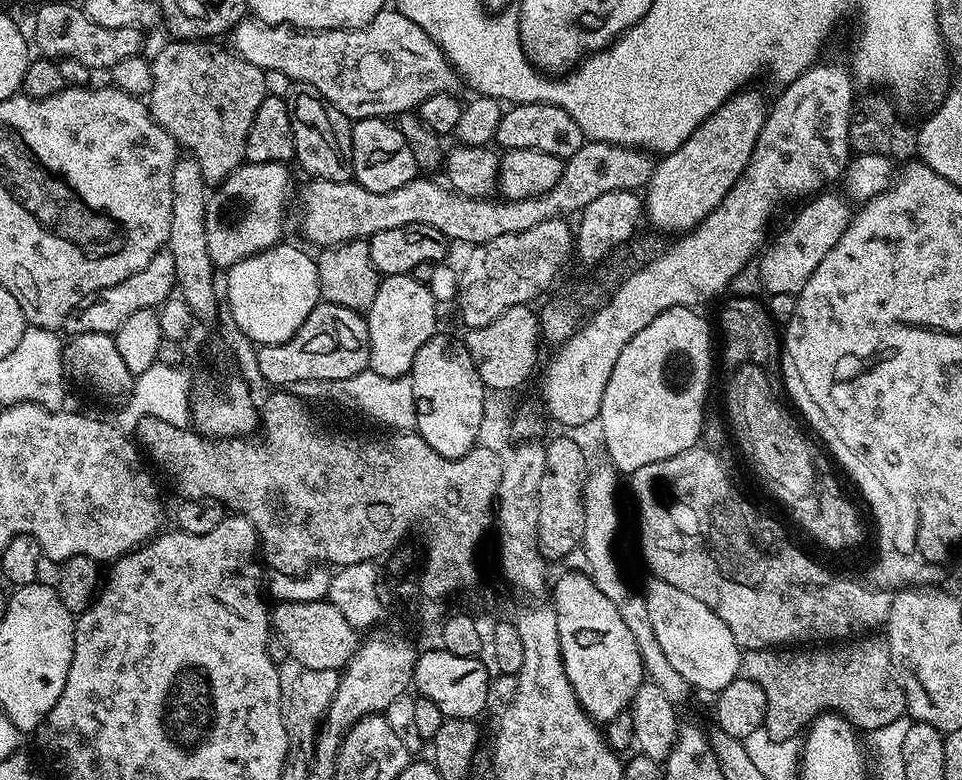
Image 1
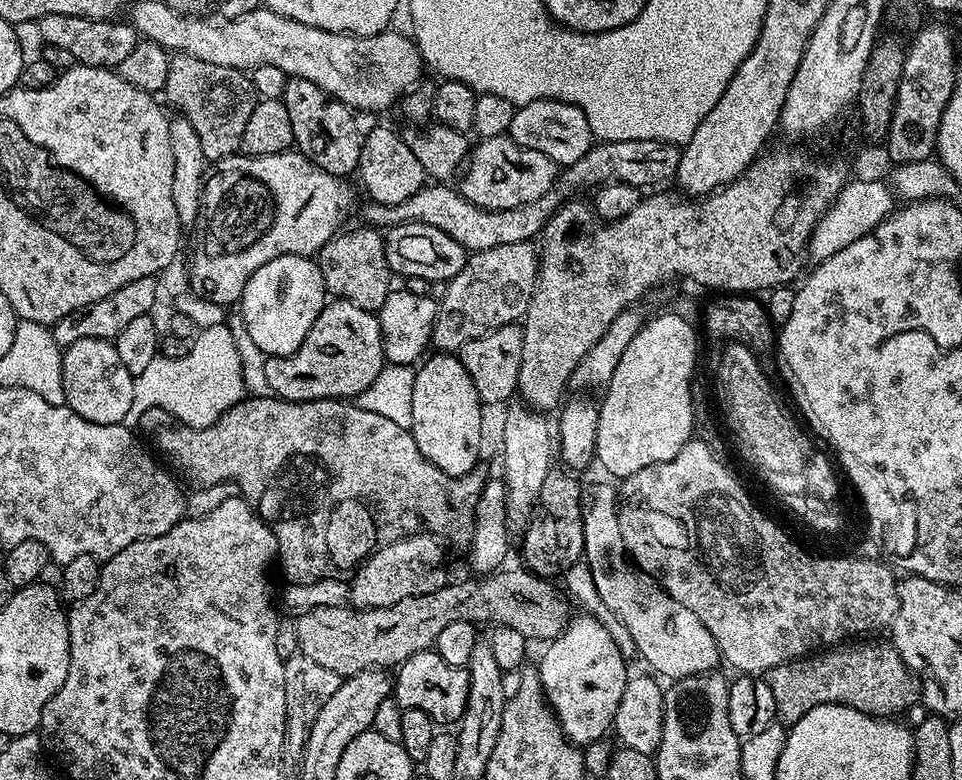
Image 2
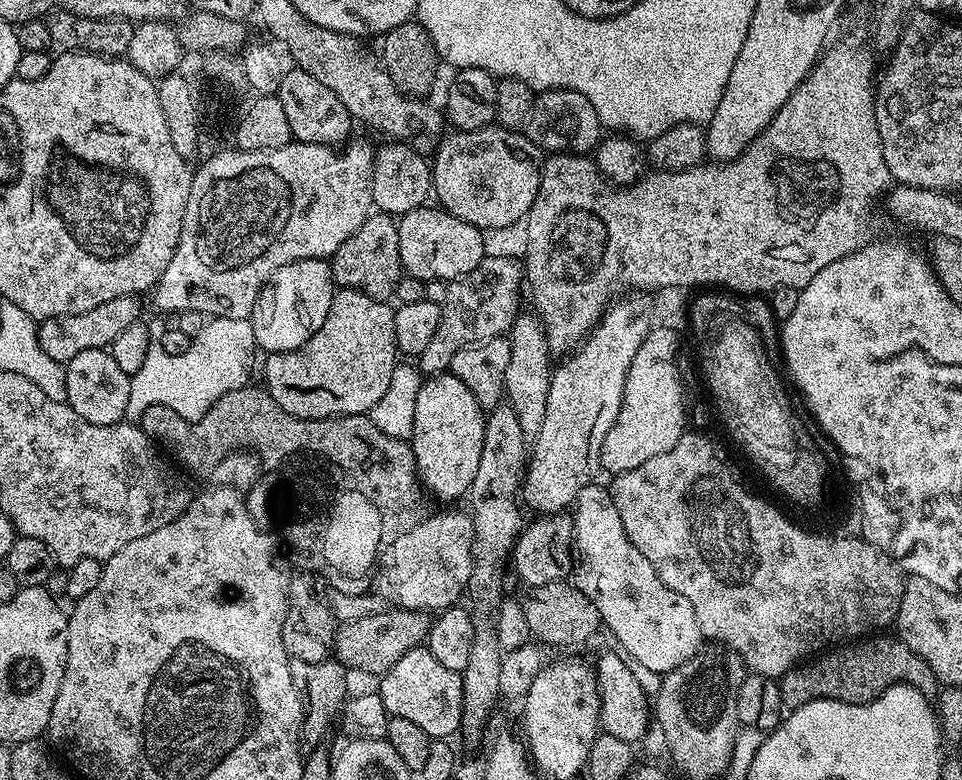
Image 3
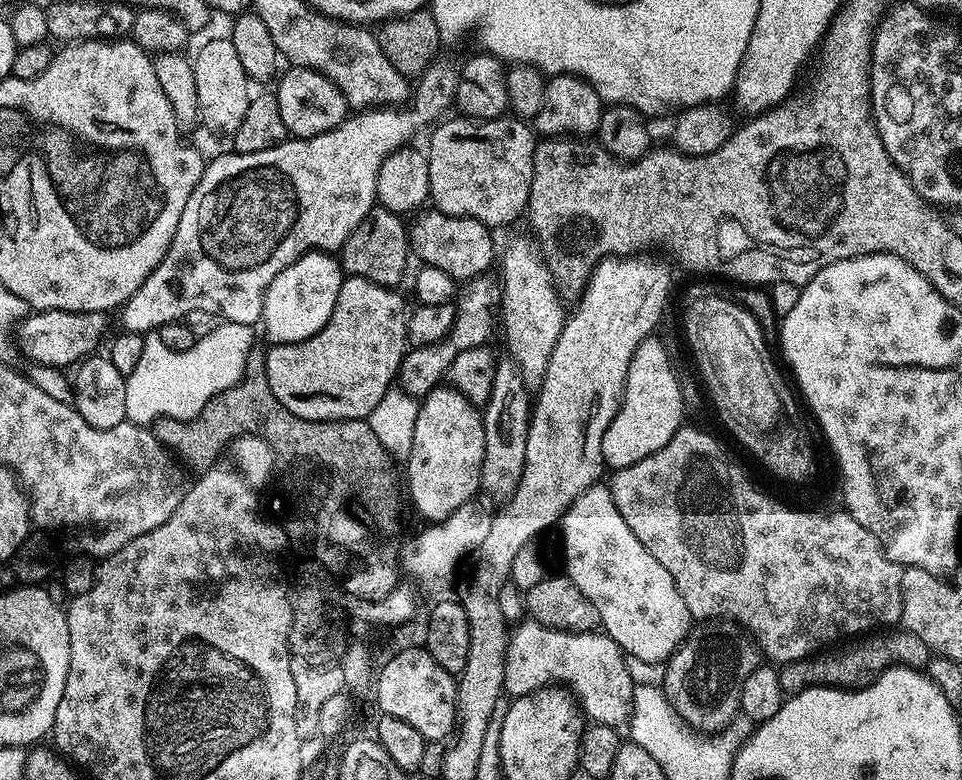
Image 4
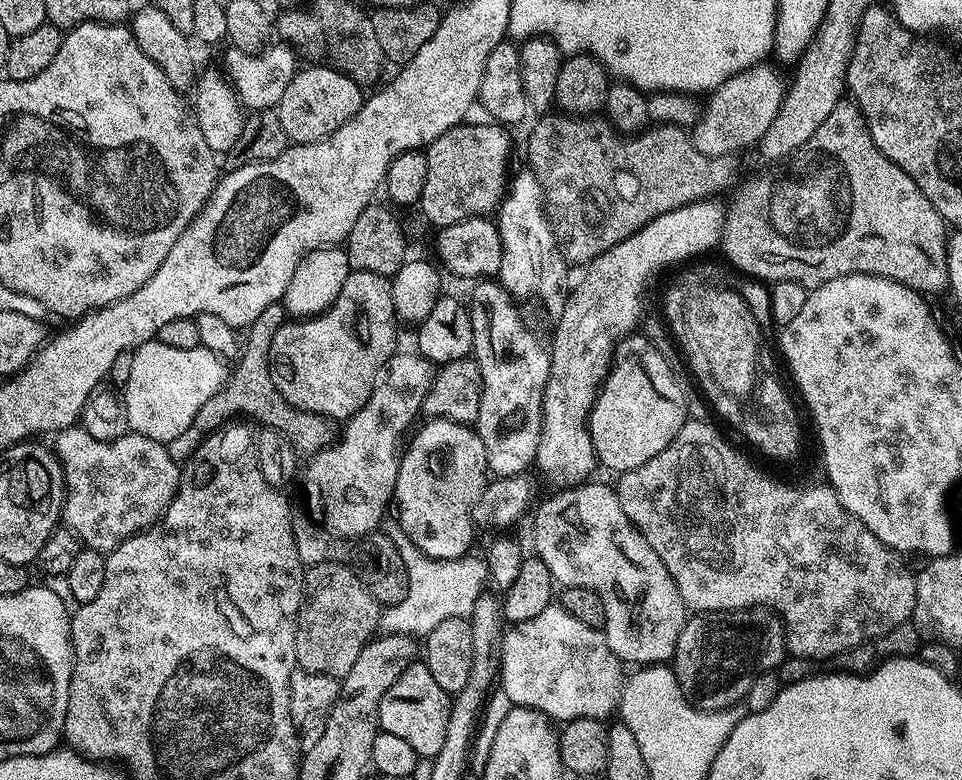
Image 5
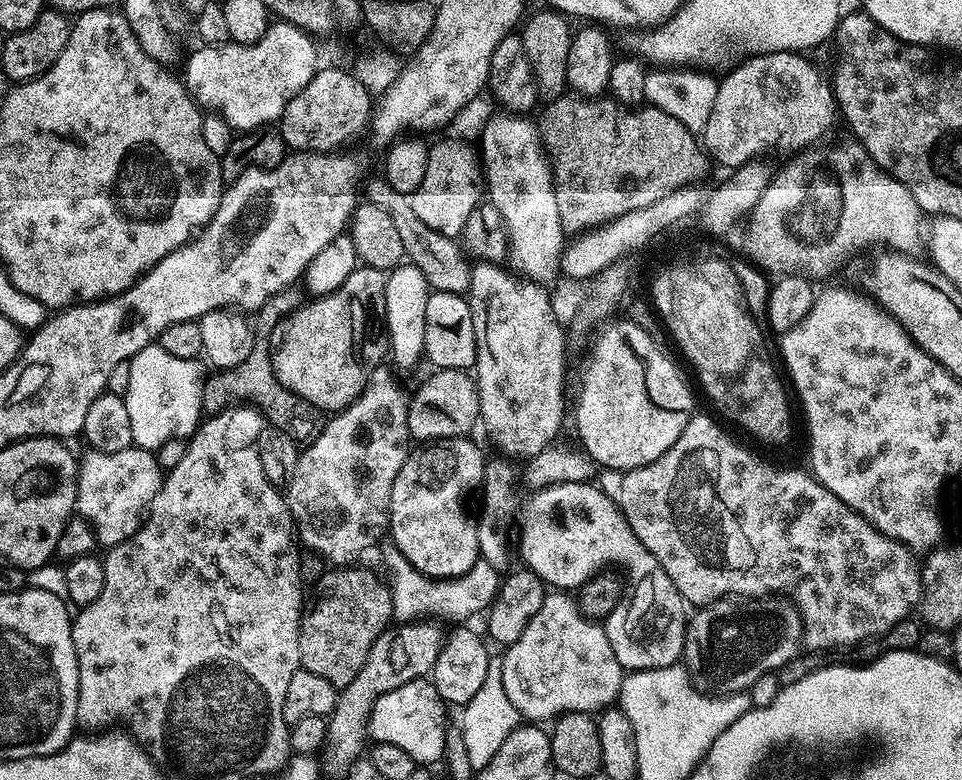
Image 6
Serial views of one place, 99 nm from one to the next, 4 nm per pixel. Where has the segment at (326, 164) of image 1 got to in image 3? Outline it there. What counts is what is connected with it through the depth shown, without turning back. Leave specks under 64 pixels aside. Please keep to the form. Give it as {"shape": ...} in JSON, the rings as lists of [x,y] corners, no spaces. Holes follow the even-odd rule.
{"shape":[[[292,66],[287,69],[280,83],[278,93],[282,102],[282,111],[290,121],[293,141],[302,144],[327,144],[340,146],[349,139],[354,121],[346,106],[338,102],[338,94],[330,90],[330,86],[322,86],[314,74],[306,74],[306,70]]]}

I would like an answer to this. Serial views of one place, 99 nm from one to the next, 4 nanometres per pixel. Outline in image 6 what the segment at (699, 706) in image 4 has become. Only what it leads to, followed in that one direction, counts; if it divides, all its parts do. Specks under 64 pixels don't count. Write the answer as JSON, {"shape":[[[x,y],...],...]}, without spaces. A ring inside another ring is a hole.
{"shape":[[[779,594],[721,598],[693,612],[684,625],[682,666],[694,687],[710,696],[747,692],[760,675],[776,672],[801,651],[800,612]]]}

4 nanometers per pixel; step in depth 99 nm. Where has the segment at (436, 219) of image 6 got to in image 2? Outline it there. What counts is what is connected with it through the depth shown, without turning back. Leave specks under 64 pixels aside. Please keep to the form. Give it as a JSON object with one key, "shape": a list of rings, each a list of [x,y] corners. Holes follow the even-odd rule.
{"shape":[[[506,134],[480,140],[477,145],[471,149],[470,163],[463,169],[458,191],[480,208],[491,212],[510,210],[536,201],[555,187],[558,166],[548,155],[526,150],[526,146],[518,146]]]}

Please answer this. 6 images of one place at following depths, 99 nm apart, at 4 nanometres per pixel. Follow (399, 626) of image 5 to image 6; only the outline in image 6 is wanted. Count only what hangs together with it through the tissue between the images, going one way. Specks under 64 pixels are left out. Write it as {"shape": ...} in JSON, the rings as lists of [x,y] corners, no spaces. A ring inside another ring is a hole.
{"shape":[[[390,536],[381,540],[378,546],[378,552],[381,552],[383,562],[390,567],[392,572],[392,580],[390,579],[392,613],[397,621],[416,622],[430,617],[456,620],[452,622],[466,622],[469,621],[466,619],[478,612],[483,613],[497,594],[500,573],[483,558],[476,560],[474,566],[460,576],[437,578],[421,573],[402,554]]]}

